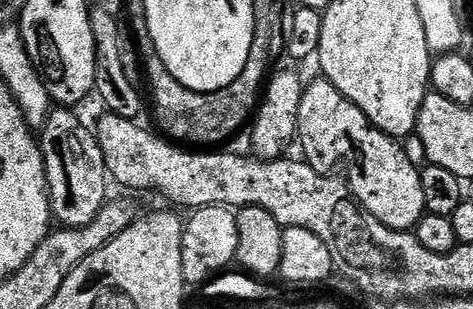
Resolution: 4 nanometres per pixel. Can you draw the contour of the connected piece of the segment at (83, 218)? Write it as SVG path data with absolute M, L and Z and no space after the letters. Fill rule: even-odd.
M55 108L42 124L39 135L39 155L49 198L52 221L62 228L85 226L107 202L107 173L102 151L92 133L79 126L78 118L67 108Z

